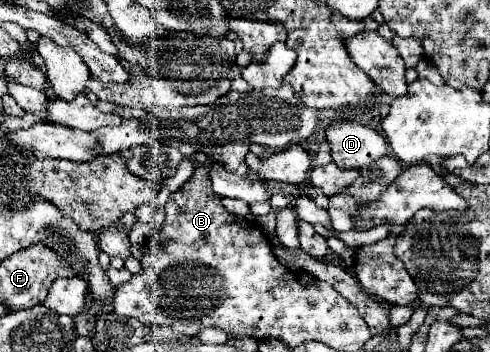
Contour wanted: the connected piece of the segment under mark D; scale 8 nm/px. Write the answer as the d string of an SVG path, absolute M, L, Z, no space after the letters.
M331 122L327 128L333 162L345 170L359 170L387 156L385 138L359 122Z

